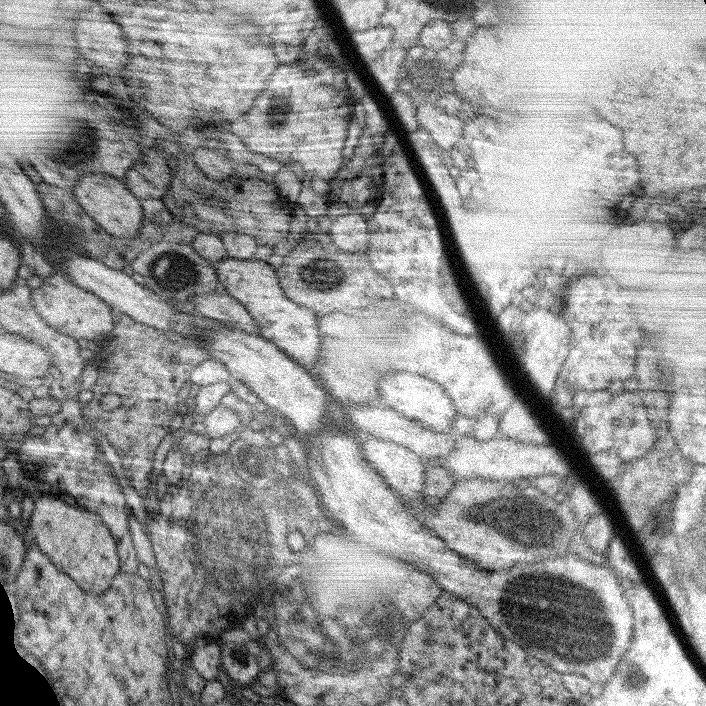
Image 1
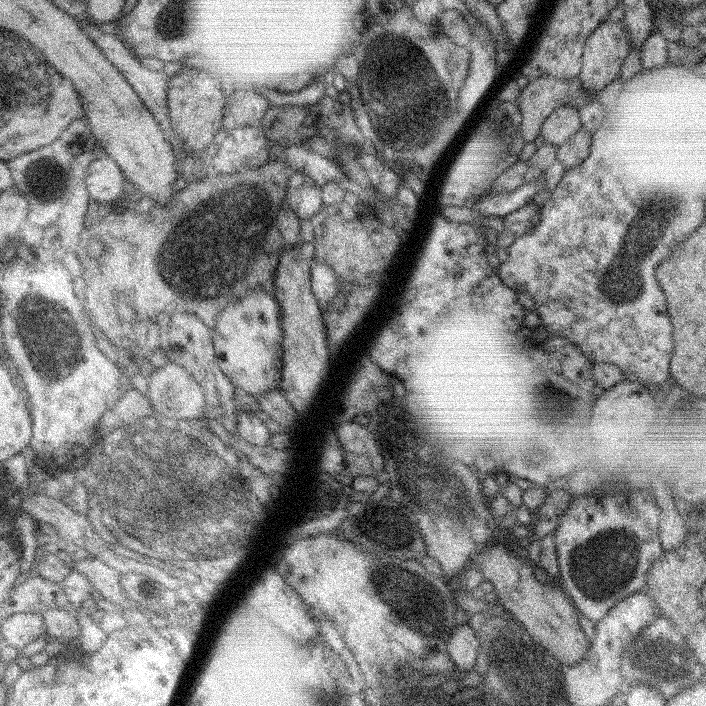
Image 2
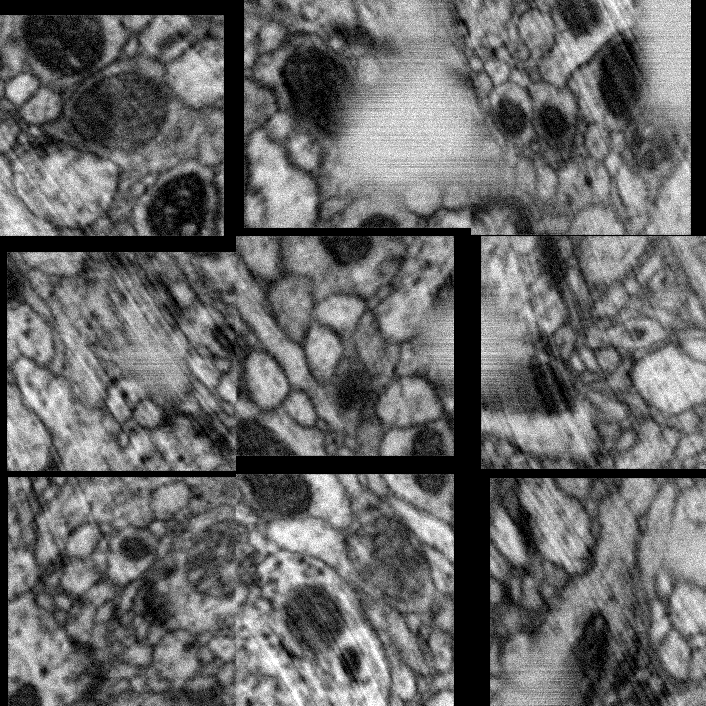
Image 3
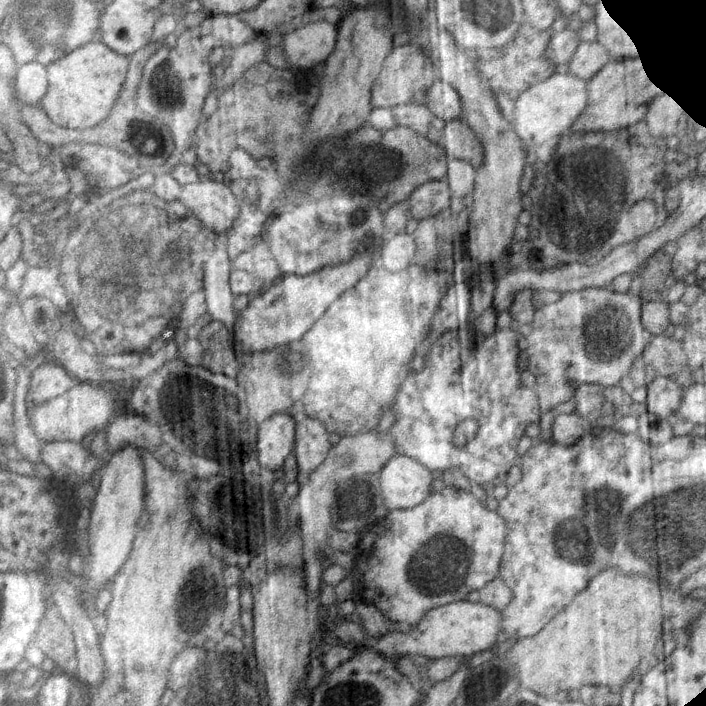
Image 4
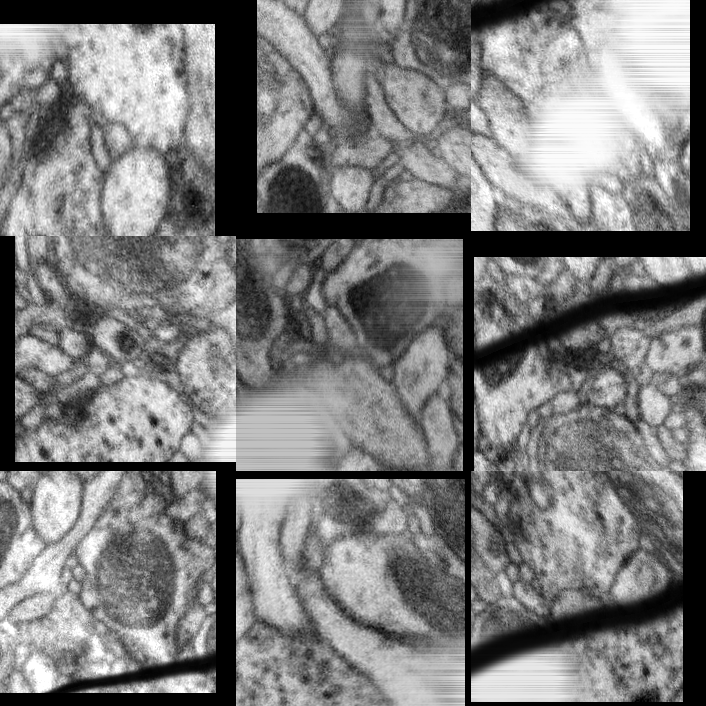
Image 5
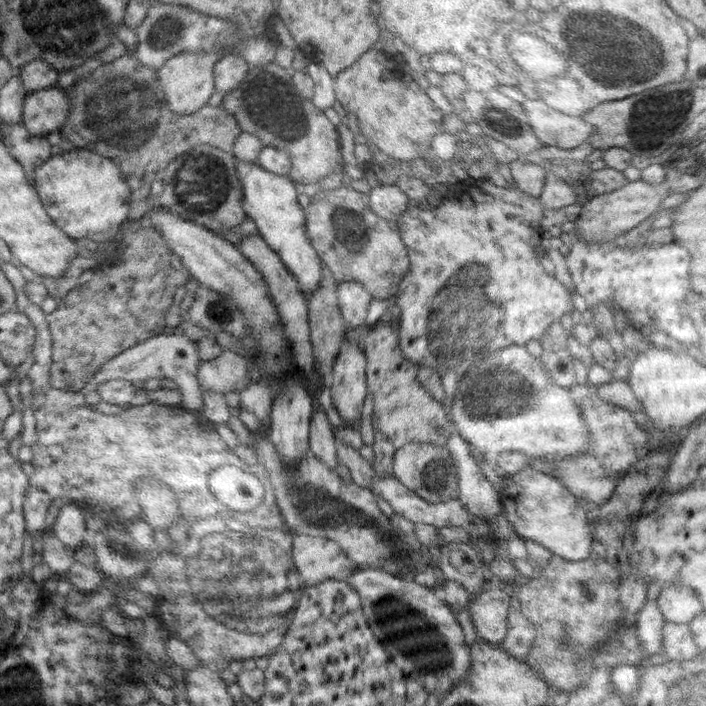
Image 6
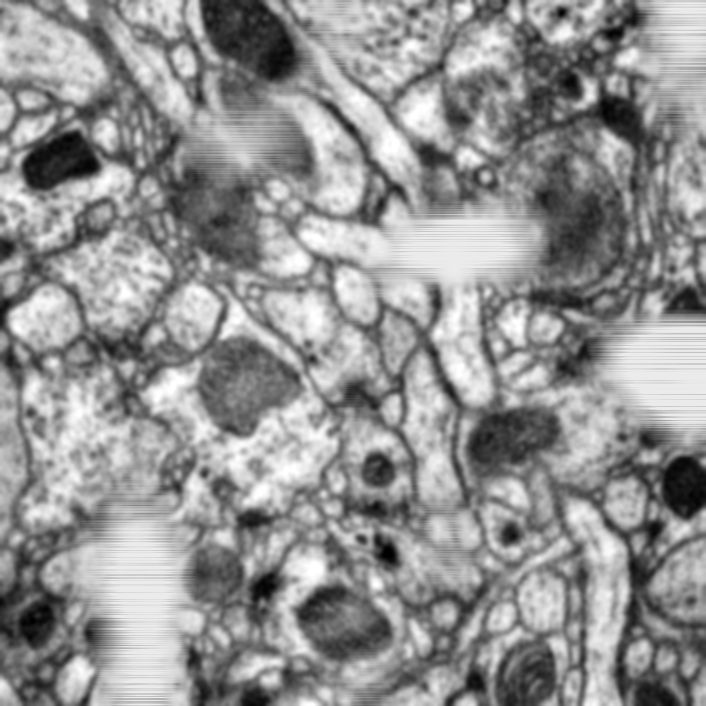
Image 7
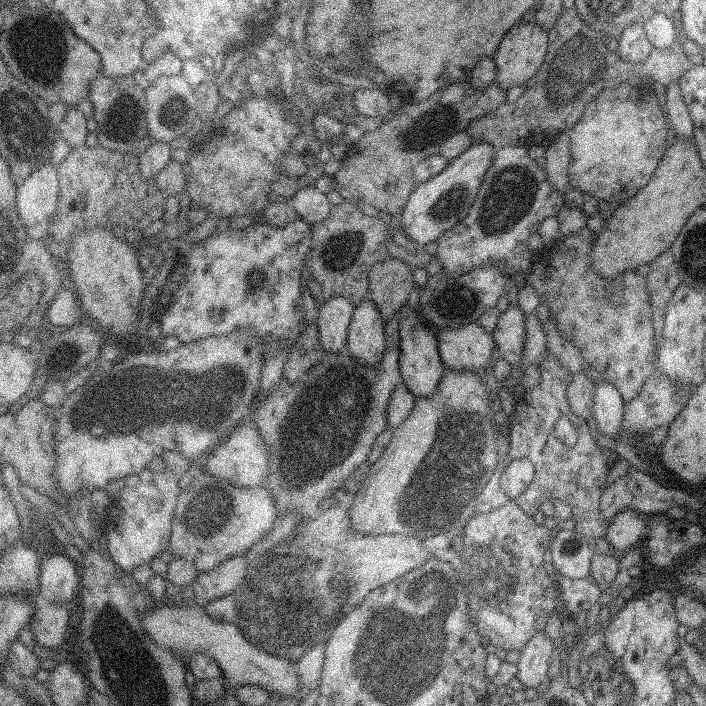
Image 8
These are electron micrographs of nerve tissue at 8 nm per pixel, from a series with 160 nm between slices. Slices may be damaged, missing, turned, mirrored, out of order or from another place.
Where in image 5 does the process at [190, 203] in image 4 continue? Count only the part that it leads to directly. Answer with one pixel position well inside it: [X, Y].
[610, 388]

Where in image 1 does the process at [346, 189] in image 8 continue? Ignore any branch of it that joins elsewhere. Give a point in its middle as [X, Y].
[204, 205]

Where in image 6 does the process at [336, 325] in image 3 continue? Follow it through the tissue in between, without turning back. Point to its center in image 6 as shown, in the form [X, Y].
[354, 302]

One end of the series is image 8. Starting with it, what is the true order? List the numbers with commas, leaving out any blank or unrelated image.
8, 3, 6, 1, 7, 5, 2, 4

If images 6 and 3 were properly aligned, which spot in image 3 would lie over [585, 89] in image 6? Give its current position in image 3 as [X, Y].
[559, 52]

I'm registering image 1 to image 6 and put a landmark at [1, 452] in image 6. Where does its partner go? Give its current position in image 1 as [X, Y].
[130, 597]

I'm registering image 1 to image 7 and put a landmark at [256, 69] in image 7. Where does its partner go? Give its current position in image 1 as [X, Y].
[553, 585]

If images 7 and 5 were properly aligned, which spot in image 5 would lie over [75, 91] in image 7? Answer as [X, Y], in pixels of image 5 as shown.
[384, 401]

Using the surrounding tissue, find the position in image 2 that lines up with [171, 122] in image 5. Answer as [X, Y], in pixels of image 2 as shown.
[661, 353]

